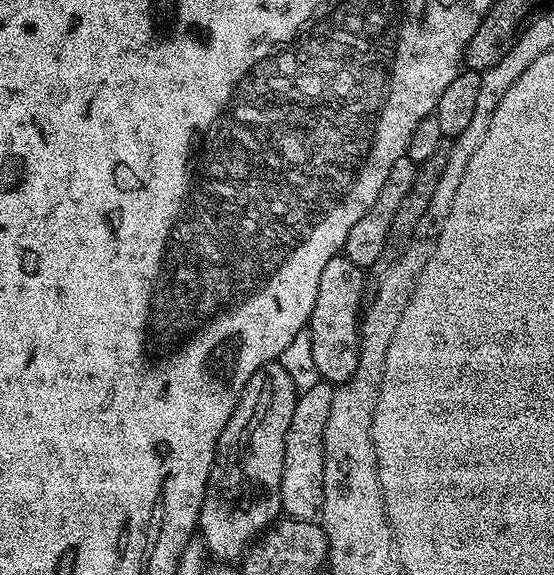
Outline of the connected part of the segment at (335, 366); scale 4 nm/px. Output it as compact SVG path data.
M344 254L334 256L328 266L320 273L320 286L316 289L316 306L312 306L308 331L312 342L312 362L316 362L319 377L325 383L335 386L348 382L356 370L358 361L358 329L363 308L363 297L366 295L367 273L356 262Z

